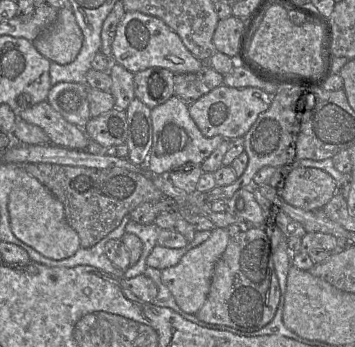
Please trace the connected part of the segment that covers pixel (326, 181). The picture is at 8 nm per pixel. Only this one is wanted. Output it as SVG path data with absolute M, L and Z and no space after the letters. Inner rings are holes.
M309 167L298 168L284 176L276 189L291 205L306 211L323 209L339 191L330 174Z

